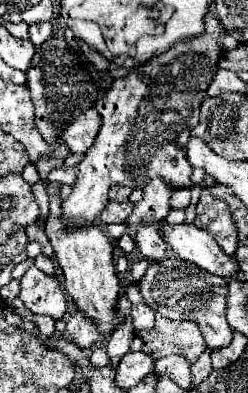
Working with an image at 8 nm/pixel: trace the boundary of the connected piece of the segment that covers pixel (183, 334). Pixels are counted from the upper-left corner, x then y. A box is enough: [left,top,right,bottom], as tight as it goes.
[139,314,207,364]

